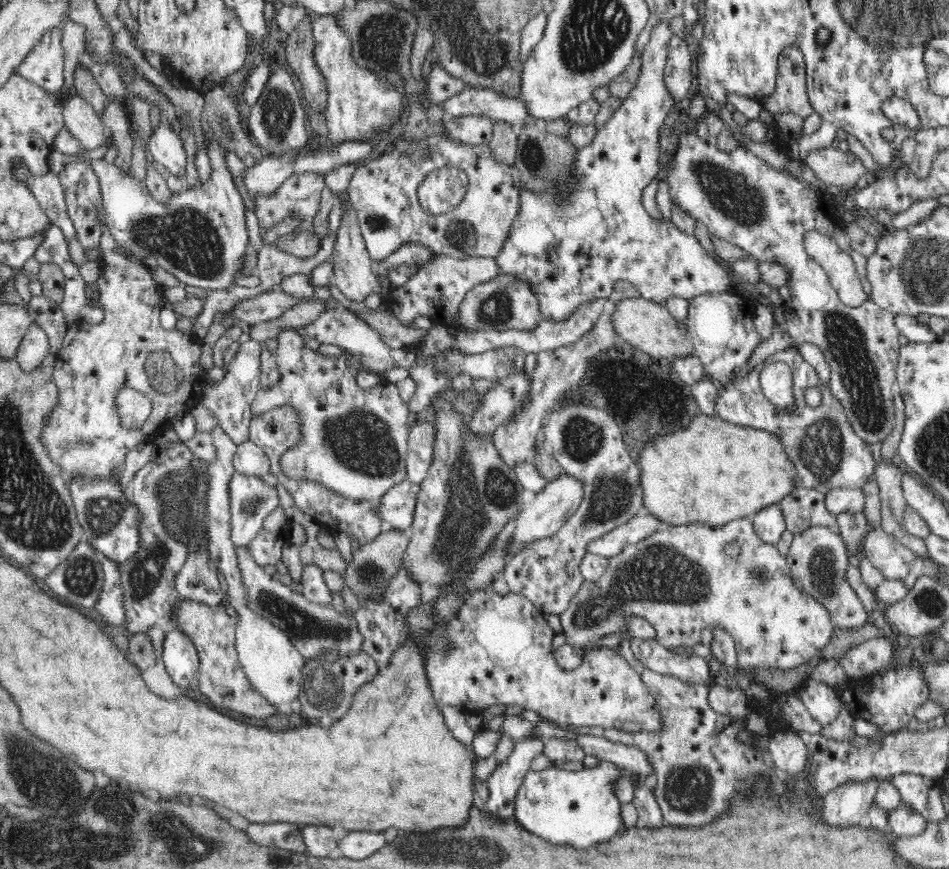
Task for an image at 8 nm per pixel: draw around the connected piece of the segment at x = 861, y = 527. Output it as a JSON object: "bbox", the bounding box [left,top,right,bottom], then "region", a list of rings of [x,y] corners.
{"bbox":[835,512,870,559],"region":[[[840,512],[835,517],[840,535],[845,543],[847,557],[857,559],[861,555],[862,539],[870,527],[863,512]]]}

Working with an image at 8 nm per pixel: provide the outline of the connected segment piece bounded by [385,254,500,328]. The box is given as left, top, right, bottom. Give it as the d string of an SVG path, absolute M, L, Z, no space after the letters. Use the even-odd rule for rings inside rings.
M436 254L429 263L420 266L418 272L406 284L393 287L385 299L385 305L407 328L410 328L410 324L419 316L434 318L434 320L440 320L445 316L446 323L452 324L459 316L459 307L468 291L500 274L500 267L494 260L495 258L482 257L457 259Z

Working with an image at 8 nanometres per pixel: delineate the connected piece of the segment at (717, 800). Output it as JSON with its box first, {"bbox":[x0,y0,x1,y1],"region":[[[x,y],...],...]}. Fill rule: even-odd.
{"bbox":[563,640,781,829],"region":[[[628,640],[616,646],[620,656],[641,676],[651,696],[659,706],[662,726],[659,731],[641,730],[622,734],[621,730],[602,727],[563,725],[573,734],[591,734],[612,742],[642,749],[654,767],[657,788],[654,790],[664,823],[682,828],[698,829],[710,825],[730,808],[735,795],[748,801],[760,781],[779,780],[781,774],[773,762],[762,757],[762,751],[738,743],[736,734],[746,729],[746,719],[724,715],[714,711],[708,692],[710,684],[698,684],[680,680],[674,676],[658,674],[646,668],[632,652]]]}

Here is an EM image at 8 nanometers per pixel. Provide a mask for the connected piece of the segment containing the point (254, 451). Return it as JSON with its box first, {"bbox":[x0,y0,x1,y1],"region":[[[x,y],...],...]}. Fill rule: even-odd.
{"bbox":[232,440,271,477],"region":[[[248,440],[237,446],[232,462],[236,471],[244,476],[262,477],[271,472],[269,458],[254,443]]]}

